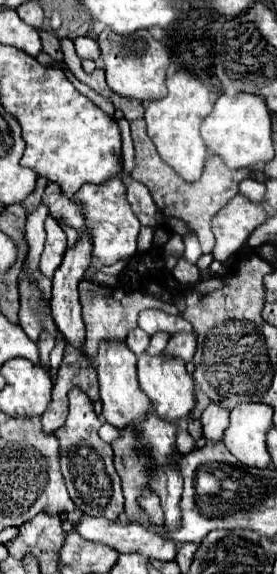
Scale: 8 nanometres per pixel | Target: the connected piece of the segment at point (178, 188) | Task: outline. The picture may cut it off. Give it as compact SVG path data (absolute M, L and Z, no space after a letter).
M63 38L61 40L61 52L63 52L63 60L69 66L69 70L83 84L87 84L89 88L93 88L97 94L105 96L117 110L123 112L125 120L131 124L131 136L133 136L133 142L135 142L135 168L133 168L133 178L137 182L141 182L143 186L149 188L155 204L159 206L159 210L165 216L177 216L177 218L185 220L191 226L191 230L197 234L203 254L209 254L213 250L213 244L215 244L215 238L211 234L211 218L213 218L215 212L219 212L219 208L223 208L239 192L239 182L249 176L249 170L245 170L245 168L243 170L227 170L227 166L223 166L223 160L213 154L209 158L209 168L203 170L203 176L201 176L199 182L193 182L193 184L183 182L179 178L179 174L175 174L175 170L171 170L171 166L167 166L159 158L159 154L157 154L151 138L147 136L147 132L145 132L145 120L143 120L143 106L139 102L127 102L127 98L119 98L119 94L111 94L111 90L107 90L105 74L103 74L101 68L97 68L93 74L85 74L83 68L81 68L81 60L75 54L75 46L73 46L73 42L69 38Z

